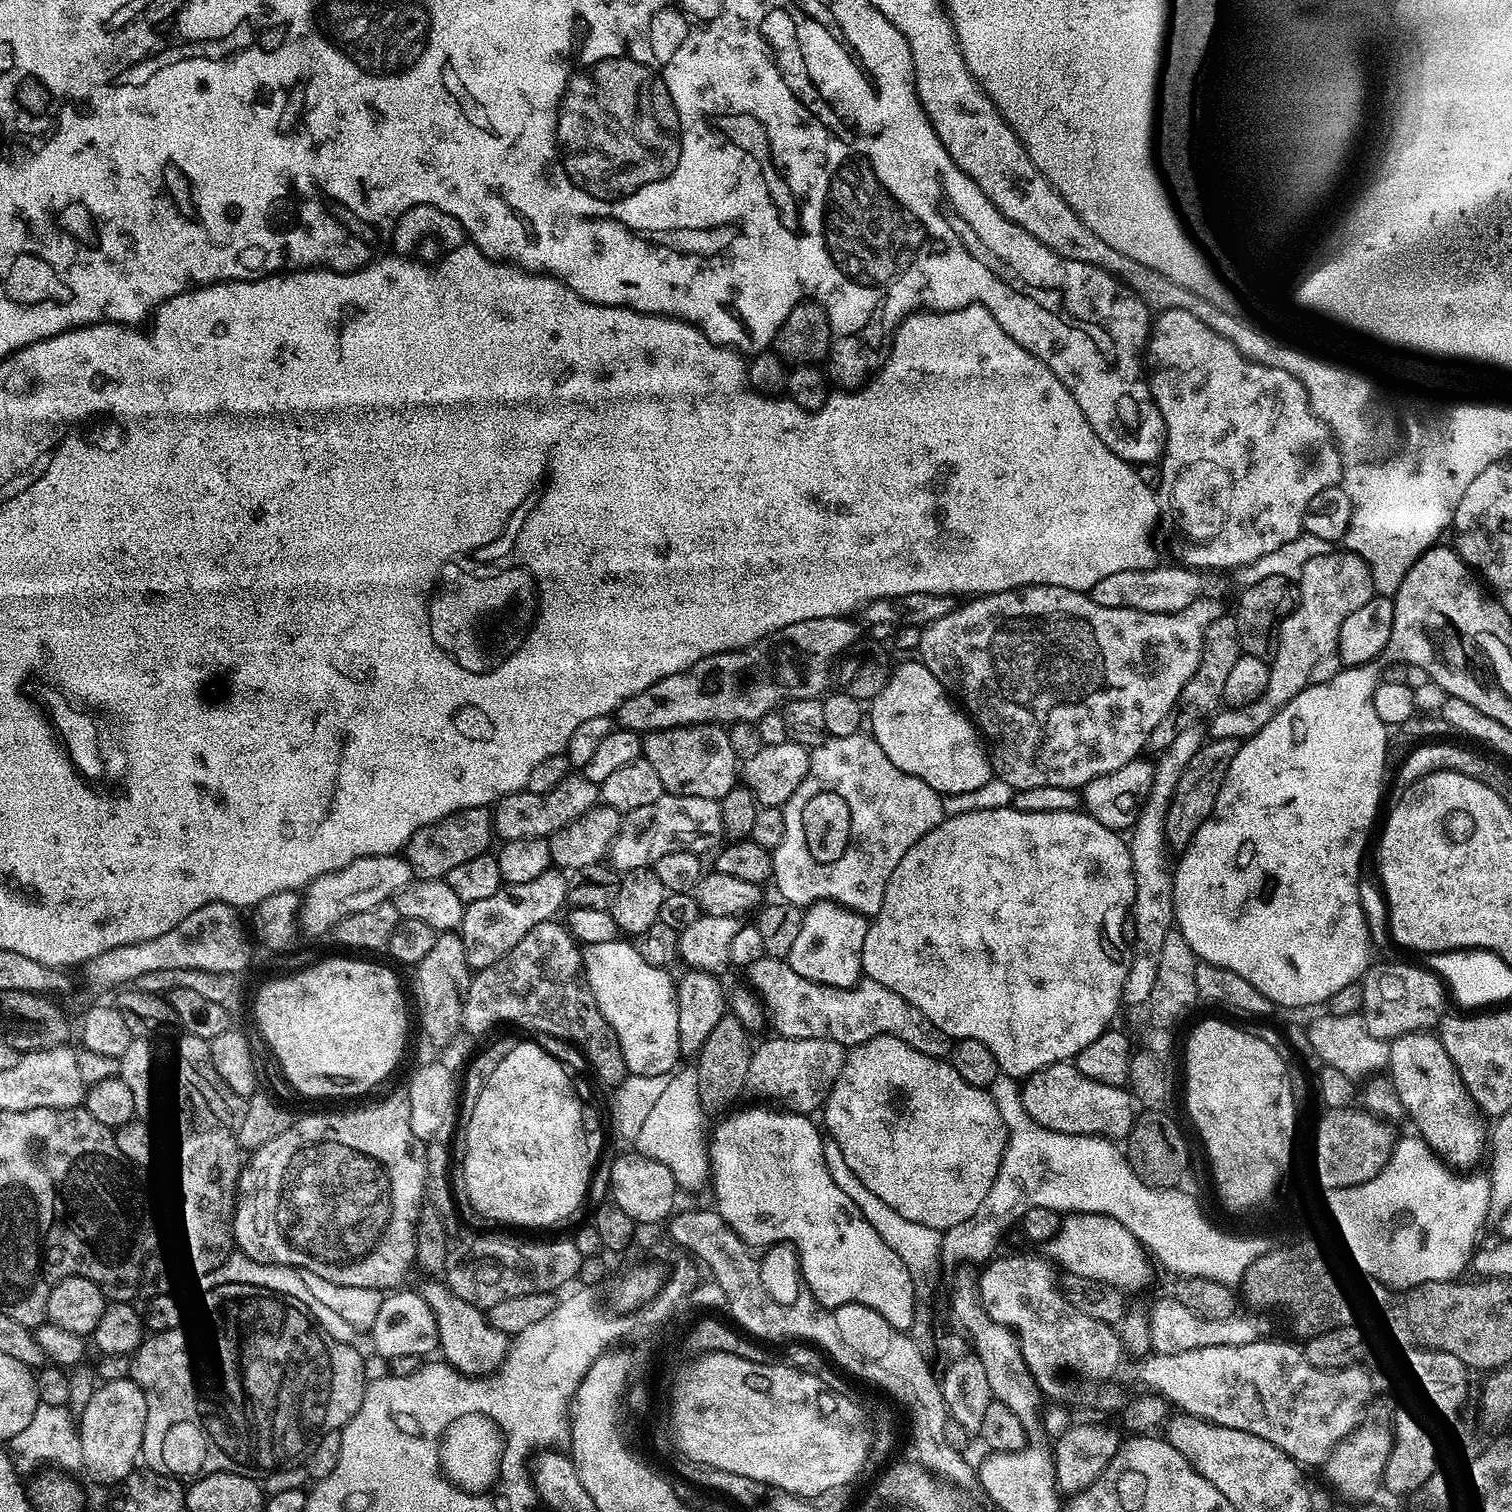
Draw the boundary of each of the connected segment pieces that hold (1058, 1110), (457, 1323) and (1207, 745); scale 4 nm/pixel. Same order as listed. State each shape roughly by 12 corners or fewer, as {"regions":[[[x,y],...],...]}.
{"regions":[[[1072,1062],[1019,1085],[1026,1114],[1062,1134],[1120,1142],[1138,1115],[1127,1087]],[[443,1282],[426,1285],[439,1351],[463,1376],[499,1373],[509,1336]],[[1211,739],[1186,762],[1164,818],[1187,848],[1214,812],[1241,741]]]}

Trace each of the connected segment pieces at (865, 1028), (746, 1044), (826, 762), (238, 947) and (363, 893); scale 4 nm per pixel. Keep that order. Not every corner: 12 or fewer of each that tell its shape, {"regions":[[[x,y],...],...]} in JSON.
{"regions":[[[766,955],[746,969],[786,1038],[892,1036],[929,1058],[953,1041],[882,982],[831,988]],[[725,1014],[694,1067],[705,1113],[745,1091],[754,1040]],[[868,734],[811,749],[779,899],[882,910],[946,815]],[[216,900],[158,938],[114,946],[92,976],[128,986],[153,970],[243,973],[245,921]],[[403,855],[367,856],[302,896],[302,928],[320,936],[392,900],[414,873]]]}

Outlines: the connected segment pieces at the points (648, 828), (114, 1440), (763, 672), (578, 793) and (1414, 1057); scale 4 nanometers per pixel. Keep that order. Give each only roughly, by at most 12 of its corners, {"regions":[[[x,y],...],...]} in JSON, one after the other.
{"regions":[[[665,794],[623,813],[610,864],[652,868],[725,836],[719,800]],[[103,1381],[78,1414],[83,1475],[119,1485],[137,1467],[146,1398]],[[843,616],[703,656],[614,713],[641,734],[750,724],[823,697]],[[570,774],[521,790],[492,812],[501,841],[547,838],[597,807],[600,790]],[[1402,1034],[1390,1079],[1415,1131],[1451,1165],[1490,1136],[1439,1035]]]}

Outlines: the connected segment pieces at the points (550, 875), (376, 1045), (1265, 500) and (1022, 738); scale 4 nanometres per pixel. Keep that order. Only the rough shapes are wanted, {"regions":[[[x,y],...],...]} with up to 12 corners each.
{"regions":[[[556,870],[467,905],[469,969],[494,966],[565,907]],[[320,960],[256,992],[304,1096],[360,1096],[404,1056],[400,980]],[[1173,308],[1146,372],[1177,561],[1294,543],[1344,475],[1302,382]],[[989,592],[918,656],[1014,790],[1147,749],[1196,610]]]}

